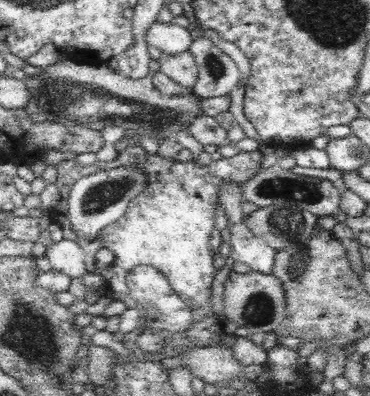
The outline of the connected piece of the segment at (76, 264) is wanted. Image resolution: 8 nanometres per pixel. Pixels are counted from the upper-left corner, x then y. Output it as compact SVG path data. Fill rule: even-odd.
M62 238L53 242L45 253L52 266L51 269L67 274L71 279L82 277L87 273L84 249L79 245L79 240Z

